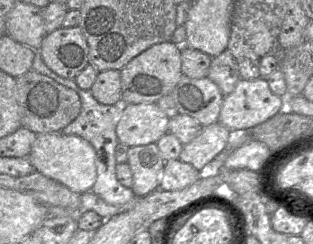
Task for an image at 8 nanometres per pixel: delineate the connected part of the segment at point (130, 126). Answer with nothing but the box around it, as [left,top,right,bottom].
[116,103,169,147]

